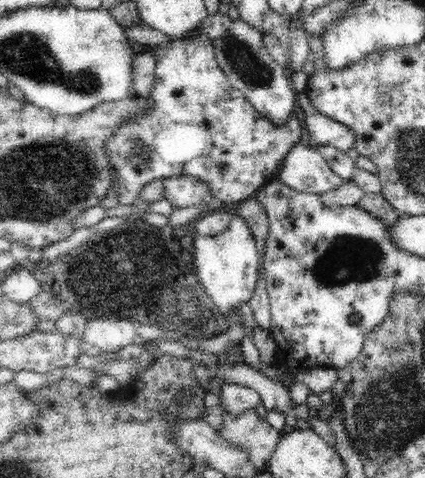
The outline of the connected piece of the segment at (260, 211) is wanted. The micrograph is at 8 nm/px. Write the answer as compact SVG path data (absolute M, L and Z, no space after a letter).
M249 198L232 207L237 215L241 215L247 225L251 228L251 233L255 237L255 245L257 245L257 254L263 254L266 248L266 236L269 230L269 217L265 213L265 207L255 198Z

